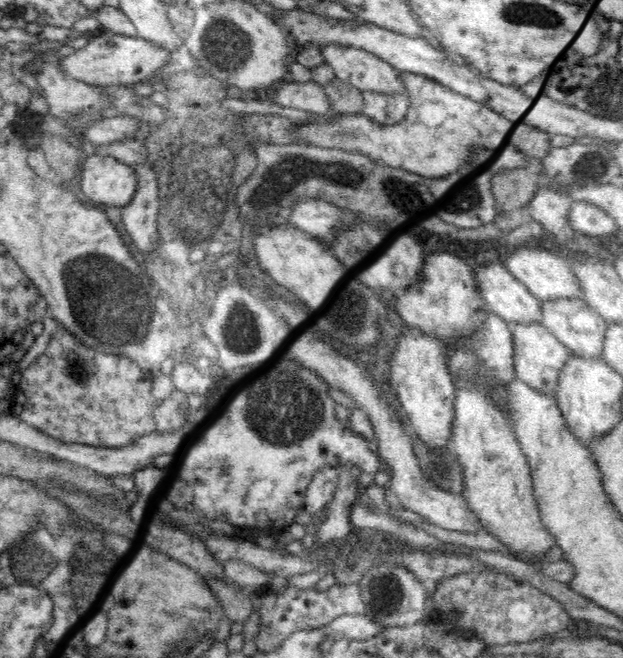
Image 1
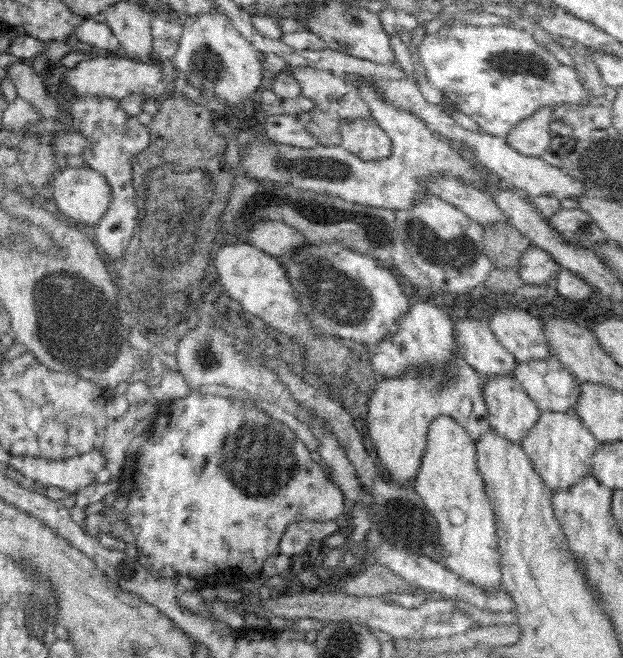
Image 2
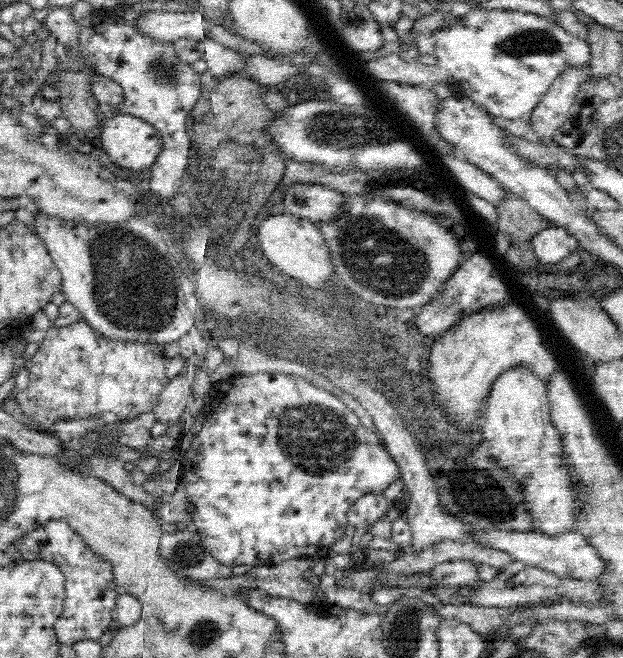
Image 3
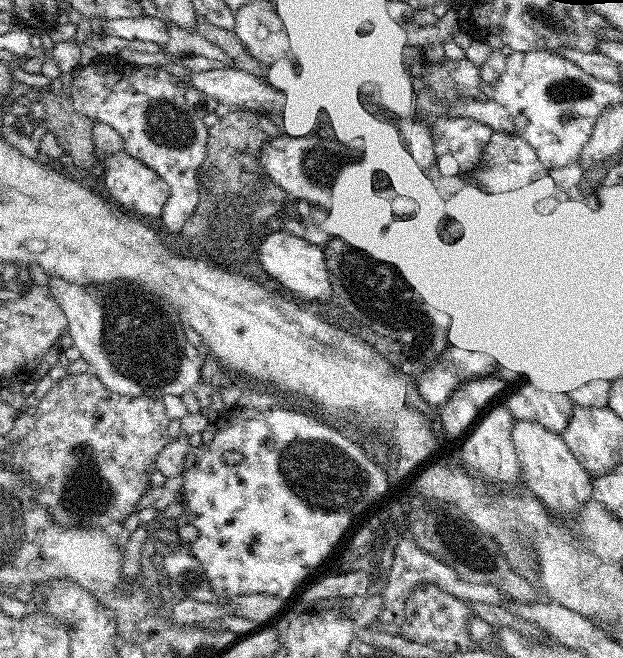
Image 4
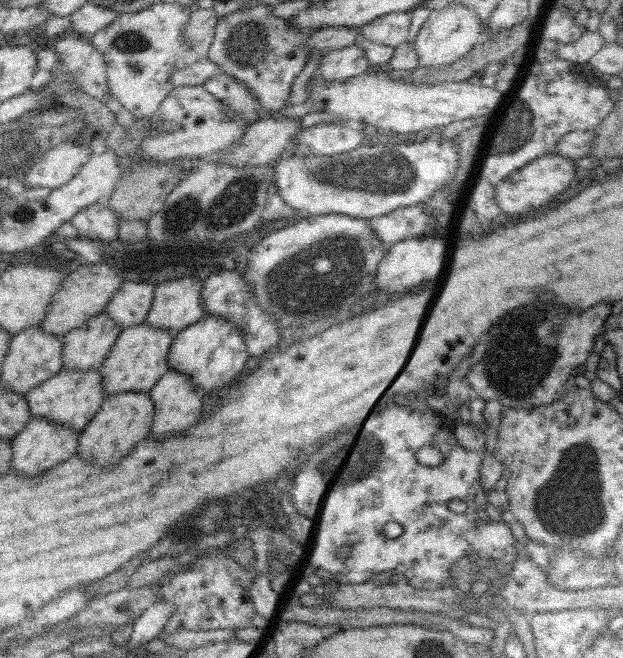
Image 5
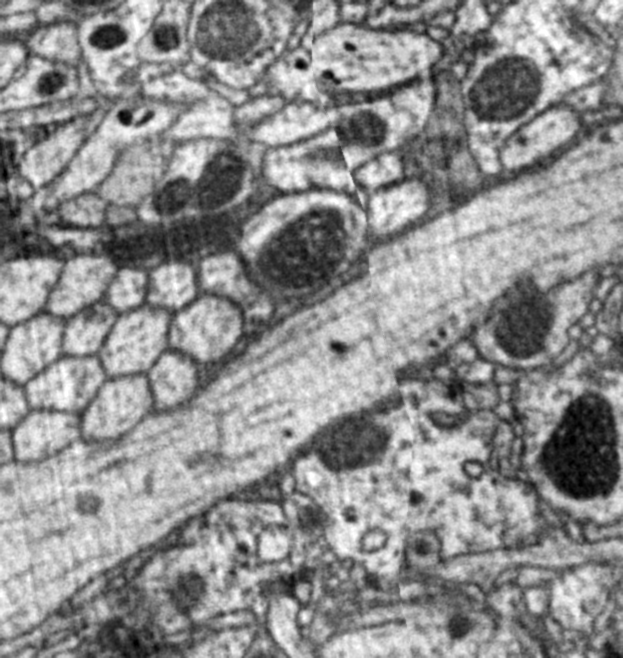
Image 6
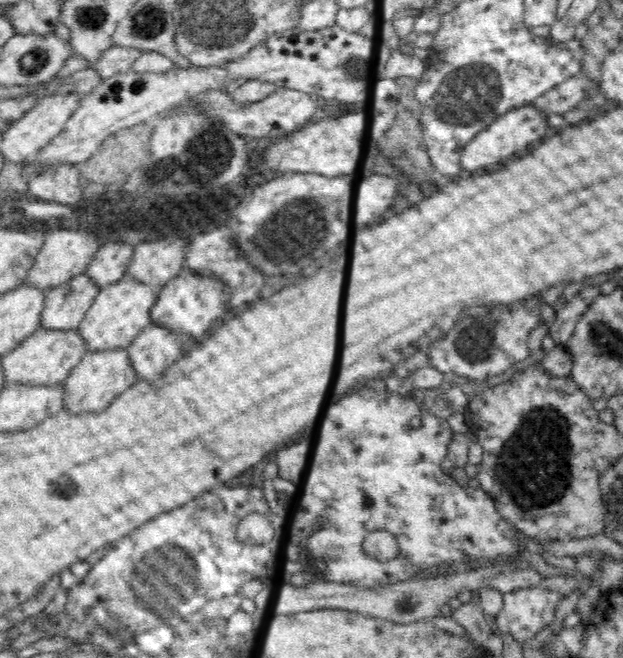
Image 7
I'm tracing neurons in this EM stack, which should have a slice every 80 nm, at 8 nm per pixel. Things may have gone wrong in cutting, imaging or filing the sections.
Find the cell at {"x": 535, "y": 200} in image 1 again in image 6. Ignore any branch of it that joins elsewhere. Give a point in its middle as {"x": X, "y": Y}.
{"x": 86, "y": 212}

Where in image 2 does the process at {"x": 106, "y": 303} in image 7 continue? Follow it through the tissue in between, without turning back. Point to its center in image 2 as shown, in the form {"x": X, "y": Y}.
{"x": 511, "y": 412}

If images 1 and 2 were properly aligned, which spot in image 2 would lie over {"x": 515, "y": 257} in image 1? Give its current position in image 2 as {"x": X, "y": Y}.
{"x": 506, "y": 324}

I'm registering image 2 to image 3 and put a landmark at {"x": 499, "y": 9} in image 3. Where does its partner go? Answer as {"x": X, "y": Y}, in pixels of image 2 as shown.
{"x": 487, "y": 25}

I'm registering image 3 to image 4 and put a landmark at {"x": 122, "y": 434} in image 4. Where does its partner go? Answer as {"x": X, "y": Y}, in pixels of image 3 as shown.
{"x": 116, "y": 387}

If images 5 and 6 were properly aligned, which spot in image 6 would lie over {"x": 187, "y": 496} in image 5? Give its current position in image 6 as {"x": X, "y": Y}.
{"x": 185, "y": 484}

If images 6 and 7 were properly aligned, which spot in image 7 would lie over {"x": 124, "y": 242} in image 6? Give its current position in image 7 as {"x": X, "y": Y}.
{"x": 98, "y": 223}

